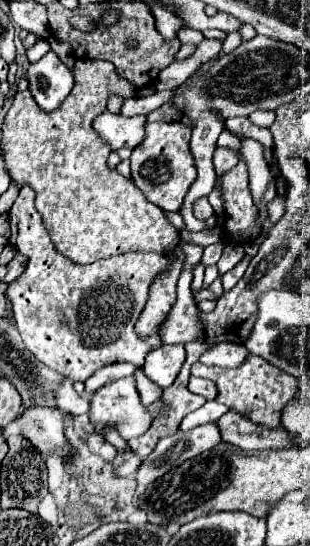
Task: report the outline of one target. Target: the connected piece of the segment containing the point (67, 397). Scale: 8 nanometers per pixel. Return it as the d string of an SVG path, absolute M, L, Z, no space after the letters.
M62 380L56 390L54 390L54 398L56 398L56 404L62 412L66 414L88 414L88 408L90 408L90 402L88 402L88 396L86 400L82 396L76 394L76 390L72 388L72 382L70 380Z

